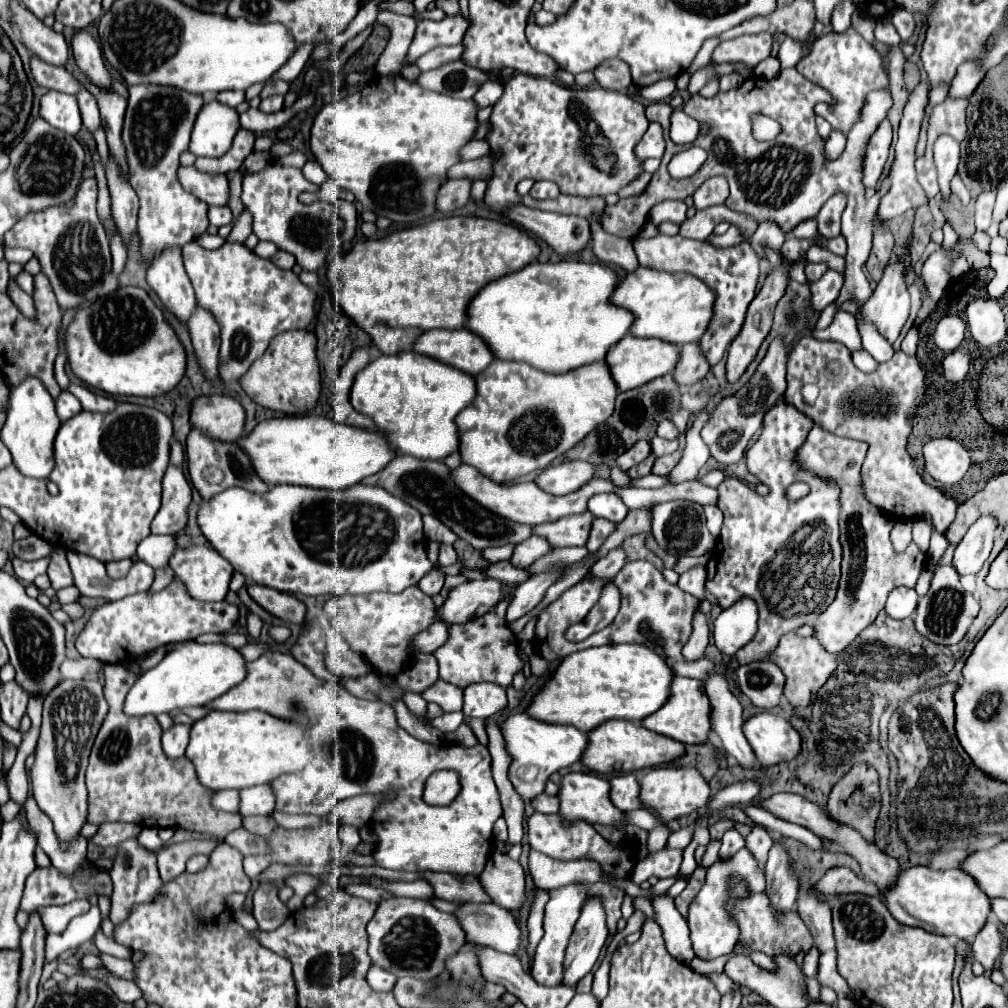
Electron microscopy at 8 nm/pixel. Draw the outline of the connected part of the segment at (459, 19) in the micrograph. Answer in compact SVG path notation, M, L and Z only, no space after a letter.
M464 14L444 16L440 22L420 20L414 40L408 50L406 64L414 64L414 60L438 46L456 46L462 42L464 32L468 28L468 20Z

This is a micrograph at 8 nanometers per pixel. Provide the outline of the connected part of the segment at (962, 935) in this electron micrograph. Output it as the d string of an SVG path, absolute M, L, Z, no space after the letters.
M914 866L900 874L900 880L884 892L886 904L890 914L902 922L902 908L920 920L916 926L942 936L956 936L960 940L972 940L988 922L988 916L992 912L988 894L978 886L978 882L964 872L962 868L952 870L932 870L926 866Z

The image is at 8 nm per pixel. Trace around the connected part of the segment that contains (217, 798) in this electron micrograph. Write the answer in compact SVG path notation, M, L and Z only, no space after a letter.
M220 790L212 794L212 806L222 812L238 812L238 790Z

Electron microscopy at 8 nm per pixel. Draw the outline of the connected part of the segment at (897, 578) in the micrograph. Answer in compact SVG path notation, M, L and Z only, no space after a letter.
M814 426L796 454L796 462L802 470L828 480L840 490L840 544L842 544L842 578L834 602L814 620L814 638L830 654L842 652L866 626L874 622L884 606L886 594L896 586L914 588L928 554L912 541L902 554L898 554L888 538L890 518L878 508L872 508L860 492L860 466L868 452L866 442L838 438Z

